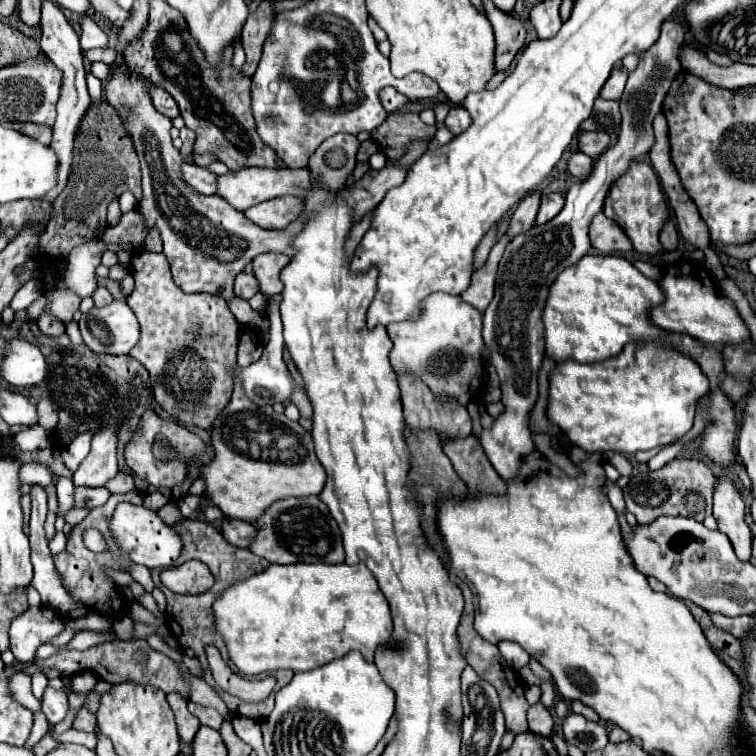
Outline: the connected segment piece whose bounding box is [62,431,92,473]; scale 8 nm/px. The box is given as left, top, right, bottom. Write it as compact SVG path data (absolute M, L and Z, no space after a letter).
M84 431L80 433L68 447L66 451L62 451L62 461L64 465L74 473L78 469L78 465L88 457L90 453L90 441L92 441L92 433Z

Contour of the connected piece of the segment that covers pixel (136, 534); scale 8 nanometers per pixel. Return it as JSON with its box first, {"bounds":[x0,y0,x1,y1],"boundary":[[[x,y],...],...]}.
{"bounds":[108,503,180,569],"boundary":[[[118,503],[114,515],[108,521],[110,533],[116,541],[116,545],[120,547],[120,551],[124,551],[134,563],[144,565],[148,569],[160,567],[160,569],[168,569],[176,563],[178,555],[180,555],[180,539],[174,533],[174,529],[170,529],[154,511],[146,509],[144,505],[132,505],[132,503]]]}

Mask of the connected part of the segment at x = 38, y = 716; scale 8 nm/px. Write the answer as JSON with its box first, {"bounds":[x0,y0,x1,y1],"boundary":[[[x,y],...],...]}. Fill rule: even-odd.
{"bounds":[26,711,50,747],"boundary":[[[42,711],[34,713],[34,727],[32,727],[32,735],[30,735],[26,747],[34,747],[34,745],[36,745],[48,731],[50,731],[50,725],[48,725],[46,715],[44,715]]]}

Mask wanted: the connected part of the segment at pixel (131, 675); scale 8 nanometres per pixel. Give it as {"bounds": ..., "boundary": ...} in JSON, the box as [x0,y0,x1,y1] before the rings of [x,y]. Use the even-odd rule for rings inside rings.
{"bounds":[34,639,188,699],"boundary":[[[134,639],[134,641],[124,641],[124,643],[100,643],[86,651],[64,651],[48,659],[36,659],[34,663],[42,669],[58,669],[60,677],[72,677],[76,673],[90,671],[98,675],[100,679],[114,683],[114,685],[132,681],[138,685],[152,685],[156,689],[162,689],[164,693],[176,691],[176,693],[182,693],[184,699],[188,699],[188,685],[180,679],[176,663],[170,657],[150,649],[150,645],[144,639]]]}

